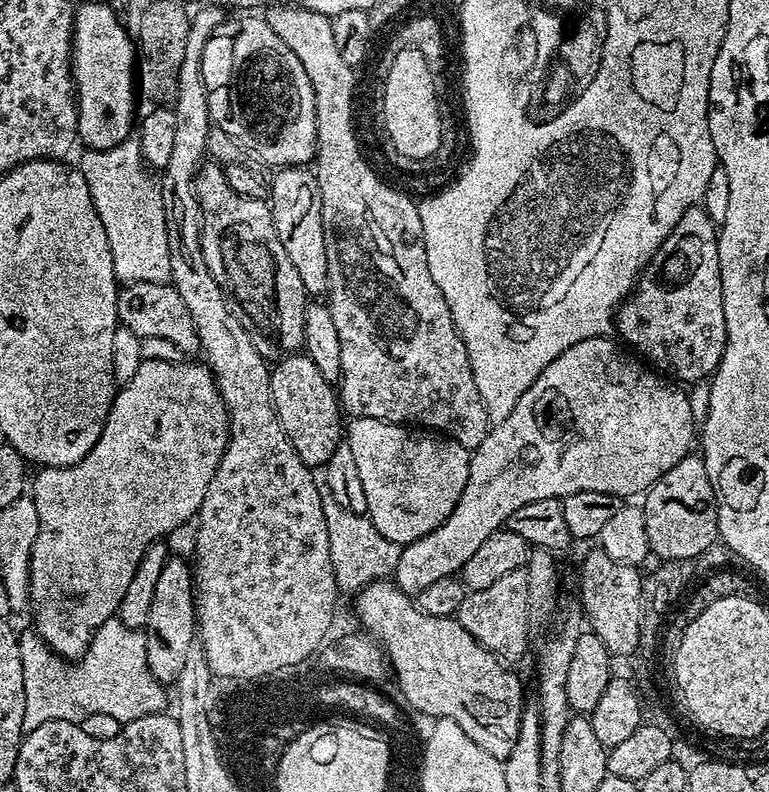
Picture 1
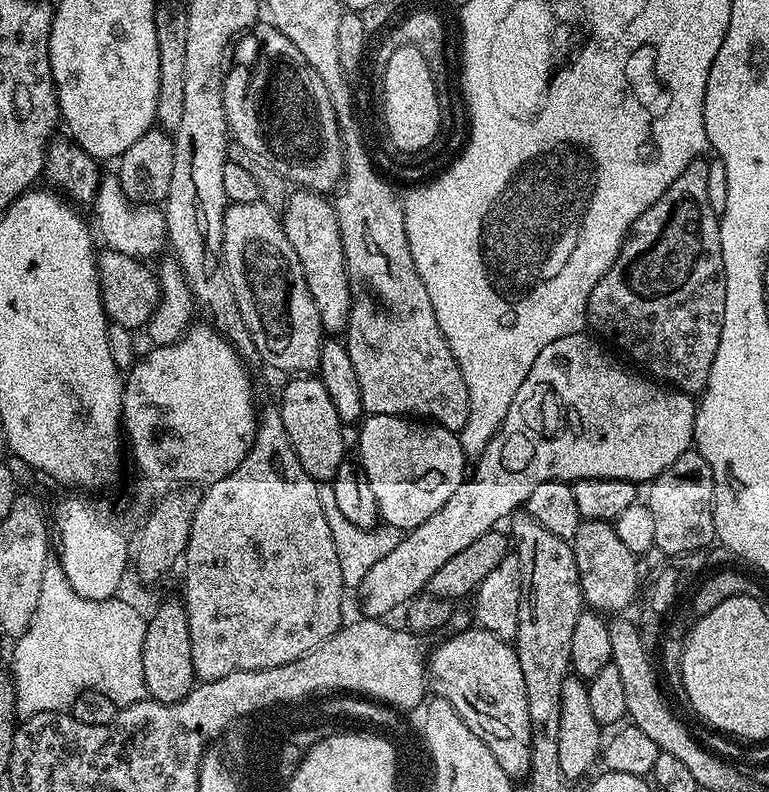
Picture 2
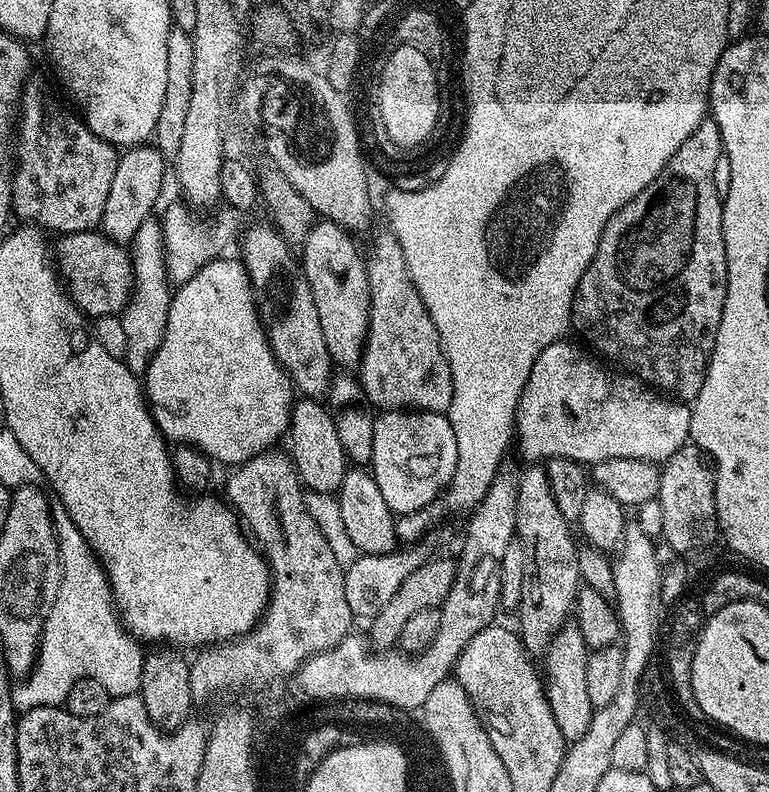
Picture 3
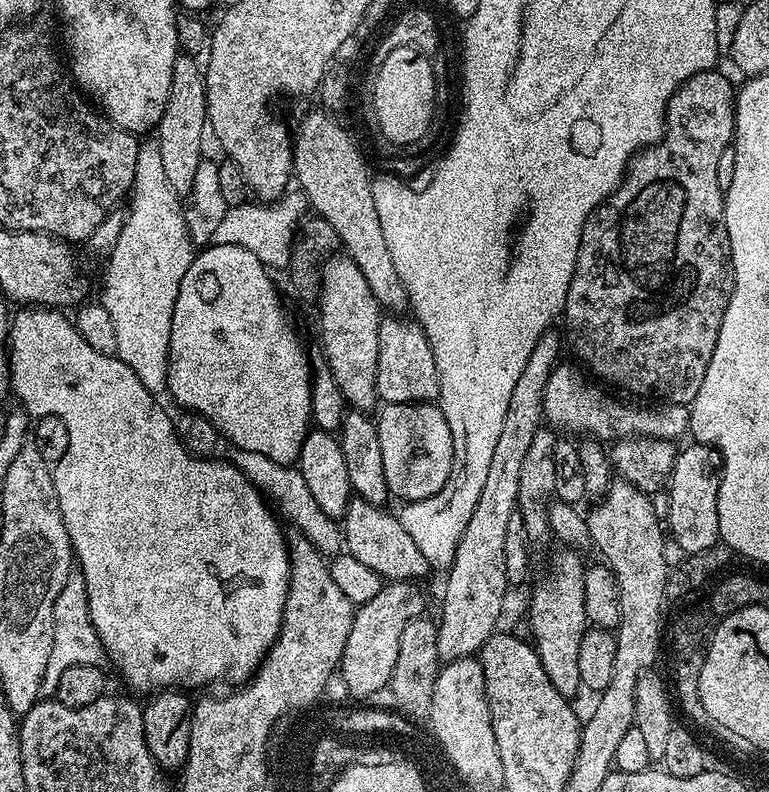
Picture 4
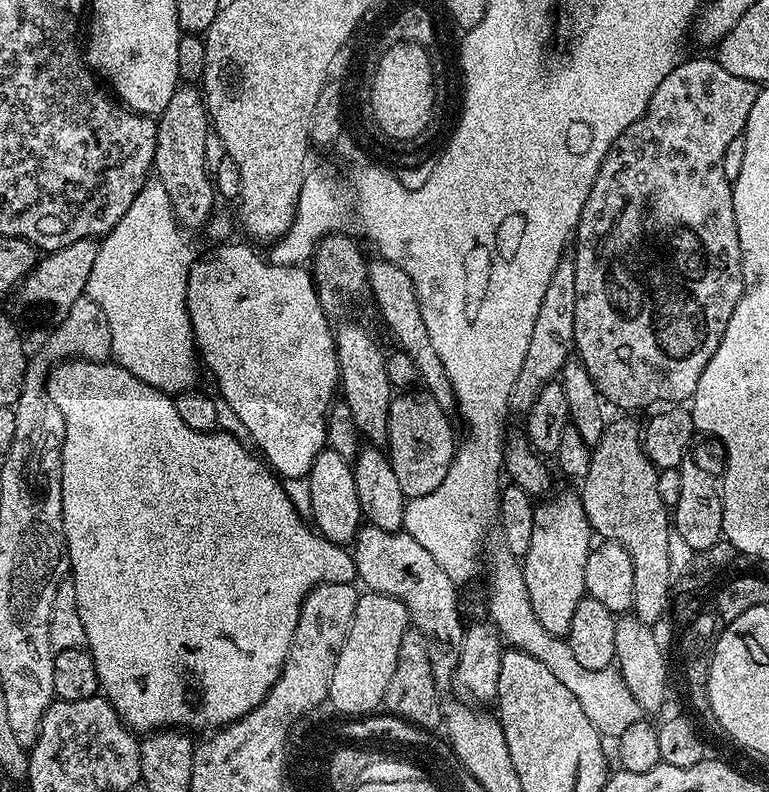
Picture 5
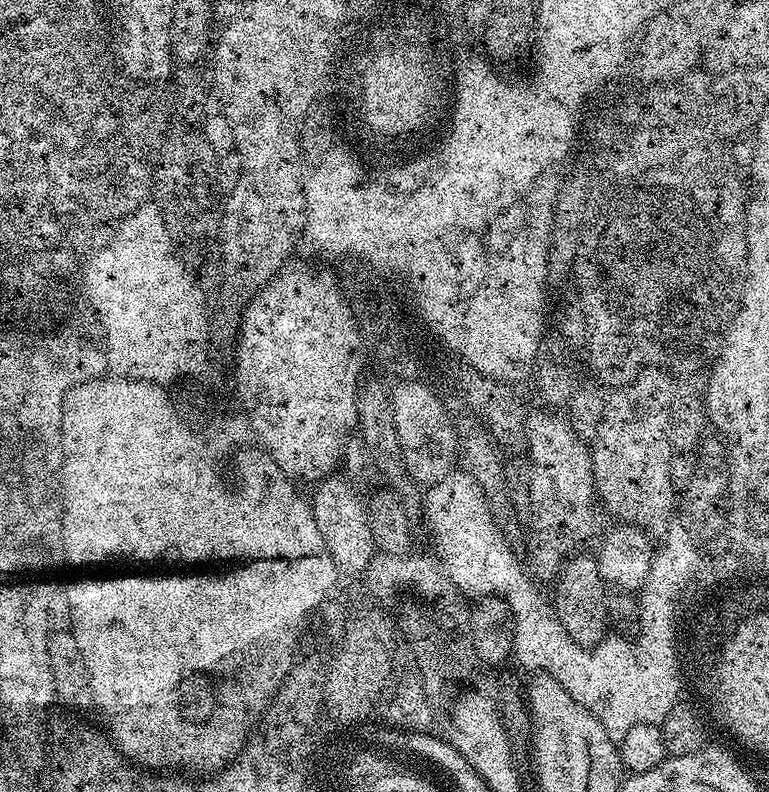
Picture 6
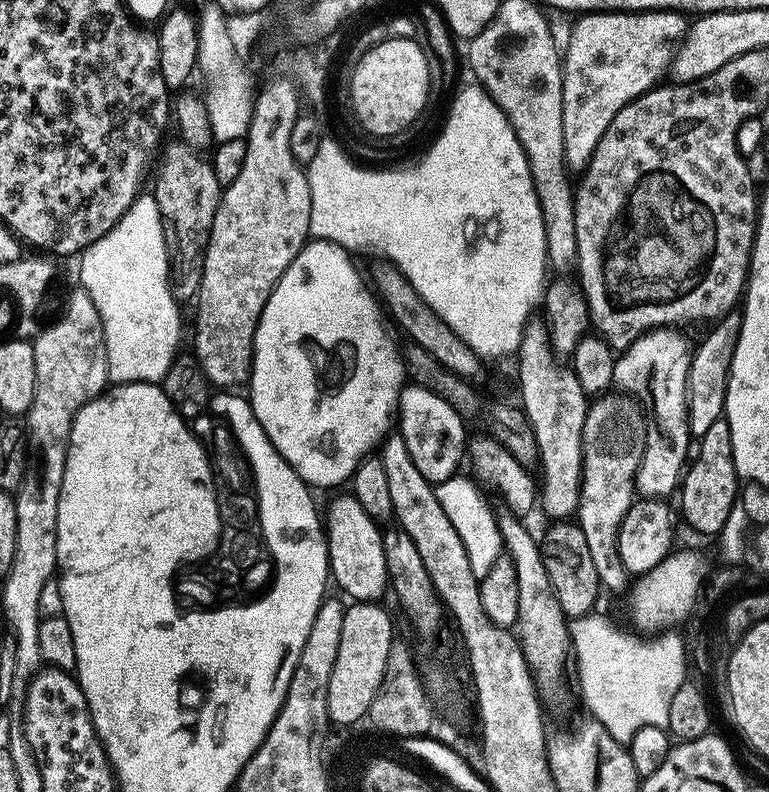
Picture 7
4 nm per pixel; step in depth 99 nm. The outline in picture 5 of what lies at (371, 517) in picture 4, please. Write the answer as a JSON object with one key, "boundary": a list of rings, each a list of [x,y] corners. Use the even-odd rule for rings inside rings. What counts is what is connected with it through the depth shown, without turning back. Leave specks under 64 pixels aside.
{"boundary":[[[365,523],[356,533],[350,548],[359,583],[367,591],[381,592],[390,598],[398,598],[406,606],[411,627],[417,628],[426,638],[430,654],[430,666],[434,670],[437,688],[444,690],[452,683],[452,675],[458,666],[458,654],[466,620],[460,617],[458,586],[434,562],[434,558],[410,534],[403,530],[391,532]]]}

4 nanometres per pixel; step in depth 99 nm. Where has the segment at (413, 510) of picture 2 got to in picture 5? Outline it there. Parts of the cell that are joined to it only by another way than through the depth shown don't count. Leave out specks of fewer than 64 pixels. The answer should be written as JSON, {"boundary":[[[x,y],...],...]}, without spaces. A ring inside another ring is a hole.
{"boundary":[[[427,394],[393,395],[388,411],[388,442],[386,451],[388,460],[394,466],[394,474],[402,486],[405,498],[430,494],[434,486],[446,478],[446,470],[450,470],[452,455],[458,447],[457,437],[452,437],[452,424],[449,413],[434,402]]]}

